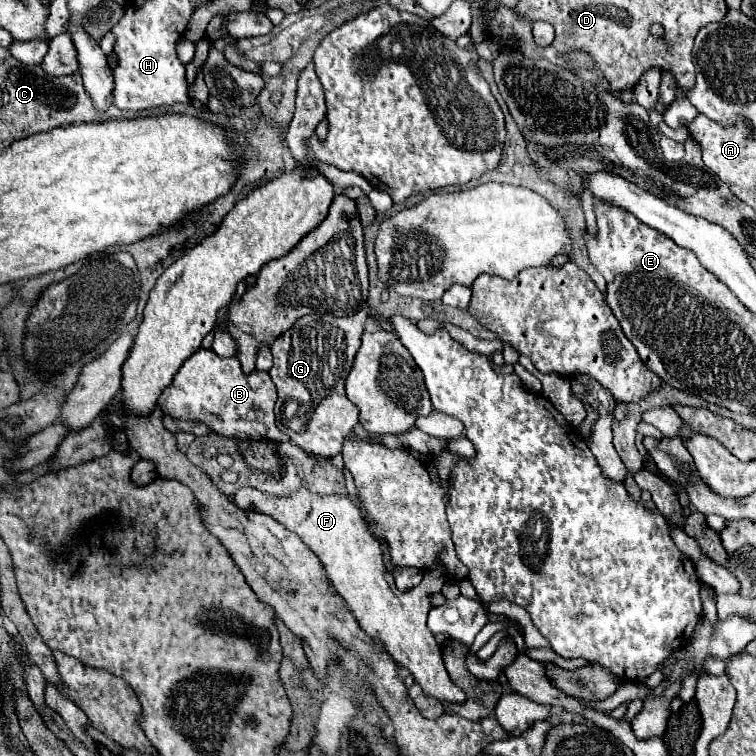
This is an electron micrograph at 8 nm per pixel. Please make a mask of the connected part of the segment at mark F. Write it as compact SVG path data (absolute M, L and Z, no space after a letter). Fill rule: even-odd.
M241 487L235 492L233 500L241 510L273 516L287 530L295 532L319 556L331 586L347 602L359 626L371 638L377 638L385 644L385 650L391 654L391 658L395 658L397 664L413 674L415 682L427 696L451 704L465 702L463 690L451 682L445 670L441 646L427 628L431 594L441 592L443 584L447 582L447 574L439 566L427 570L425 578L415 590L397 590L393 574L389 574L385 568L381 544L371 536L371 532L367 532L363 516L351 498L307 494L307 490L303 490L303 494L295 494L295 498L275 498L252 487Z

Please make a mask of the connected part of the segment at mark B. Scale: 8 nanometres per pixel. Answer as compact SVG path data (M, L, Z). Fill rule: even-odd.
M199 348L193 356L189 356L179 372L175 374L173 382L163 390L159 398L159 408L163 414L169 414L177 420L197 420L209 426L211 432L235 440L253 440L253 438L275 438L275 442L289 442L289 438L275 426L273 406L277 400L275 384L271 382L269 372L253 370L251 374L243 374L241 364L237 358L219 358L213 350Z

